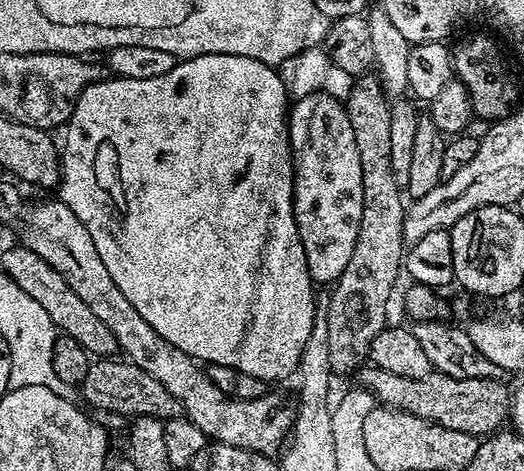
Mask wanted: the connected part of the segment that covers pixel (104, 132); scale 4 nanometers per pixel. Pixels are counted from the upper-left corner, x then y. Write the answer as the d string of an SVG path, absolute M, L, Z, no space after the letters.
M205 52L199 54L196 58L186 58L177 61L170 72L162 76L154 76L146 80L130 80L129 78L117 78L109 76L102 82L90 84L76 101L76 107L72 115L68 117L66 129L63 131L64 142L62 138L62 157L60 159L60 184L58 187L59 201L64 202L82 224L86 224L86 232L90 232L90 240L94 240L94 248L98 248L98 256L102 256L102 264L110 272L110 277L118 288L122 288L122 296L134 304L134 312L162 336L162 340L170 340L174 348L182 348L191 358L196 359L201 364L226 364L226 368L238 368L238 372L246 372L250 376L258 376L265 384L272 384L279 380L287 380L294 372L298 360L302 356L302 348L306 340L310 340L310 332L314 328L314 316L318 309L318 303L312 299L312 289L314 283L310 272L306 268L306 252L302 248L302 240L298 236L298 228L294 220L294 204L292 203L292 149L288 143L288 112L290 109L290 95L283 82L280 79L280 71L275 66L262 64L262 60L250 60L250 56L234 56L233 54L214 54Z

